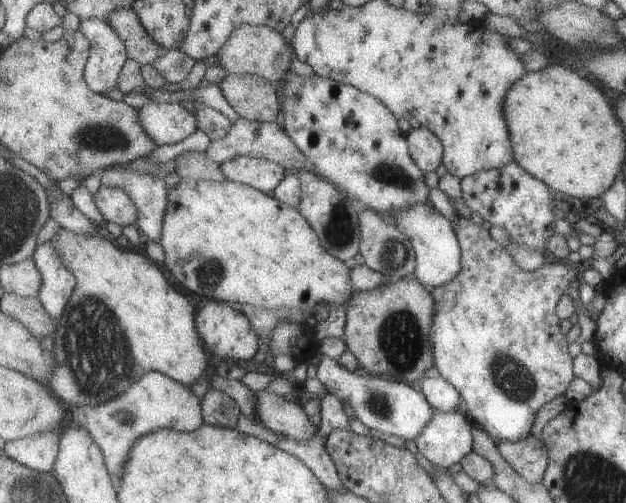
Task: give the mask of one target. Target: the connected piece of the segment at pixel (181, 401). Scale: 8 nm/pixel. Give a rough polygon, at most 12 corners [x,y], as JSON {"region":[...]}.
{"region":[[158,370],[100,406],[70,408],[115,481],[134,444],[206,423],[190,386]]}

